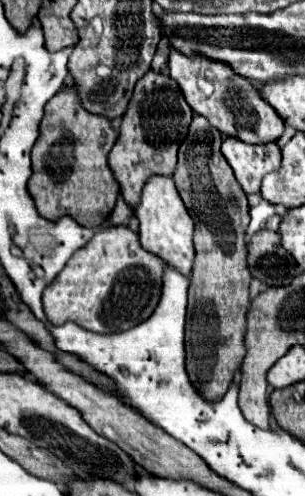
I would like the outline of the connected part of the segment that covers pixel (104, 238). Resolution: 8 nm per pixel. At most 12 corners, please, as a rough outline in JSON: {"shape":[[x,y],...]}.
{"shape":[[101,226],[43,292],[53,324],[123,332],[167,262]]}

